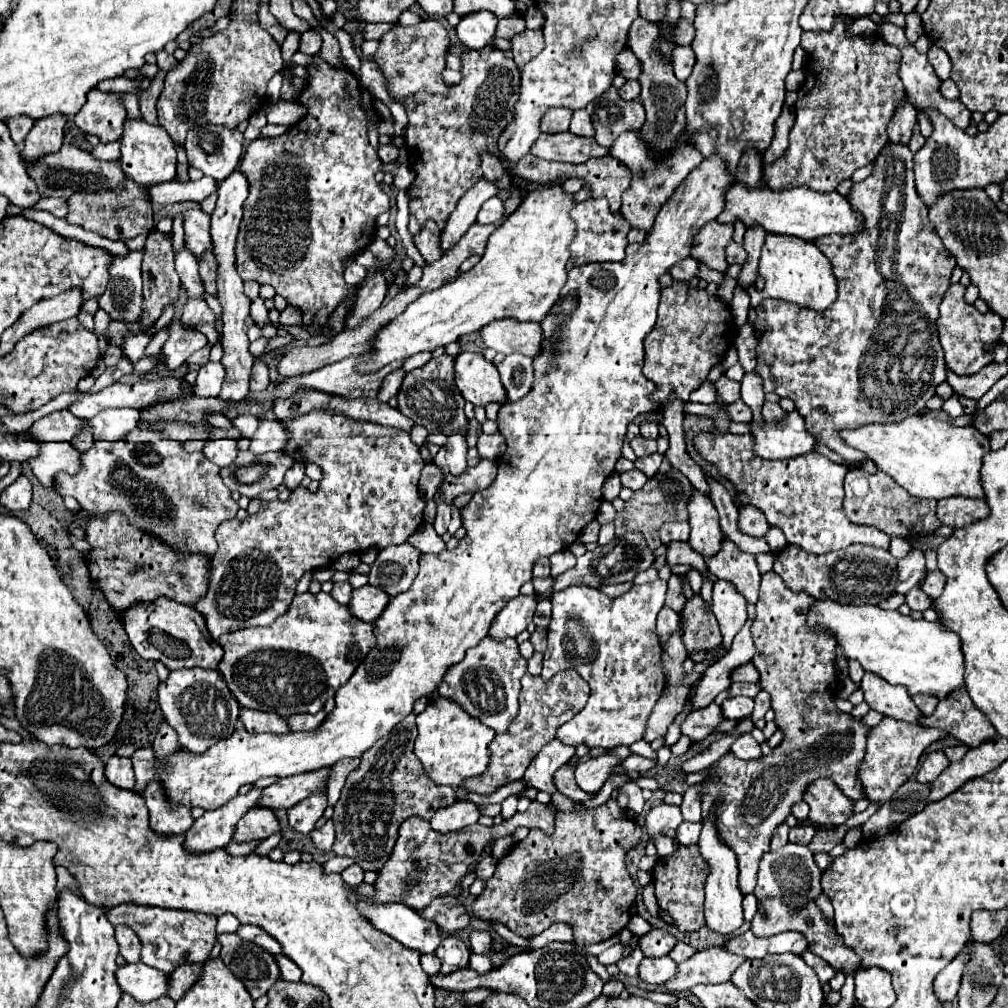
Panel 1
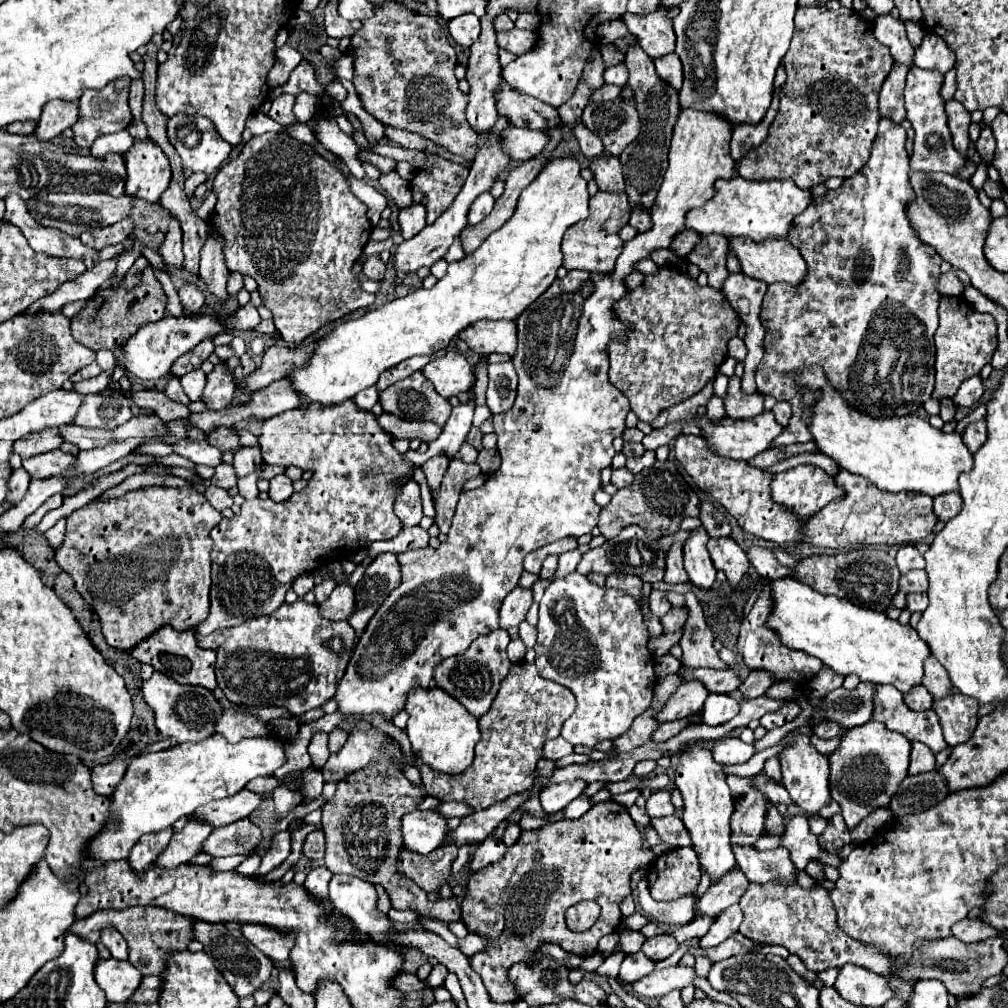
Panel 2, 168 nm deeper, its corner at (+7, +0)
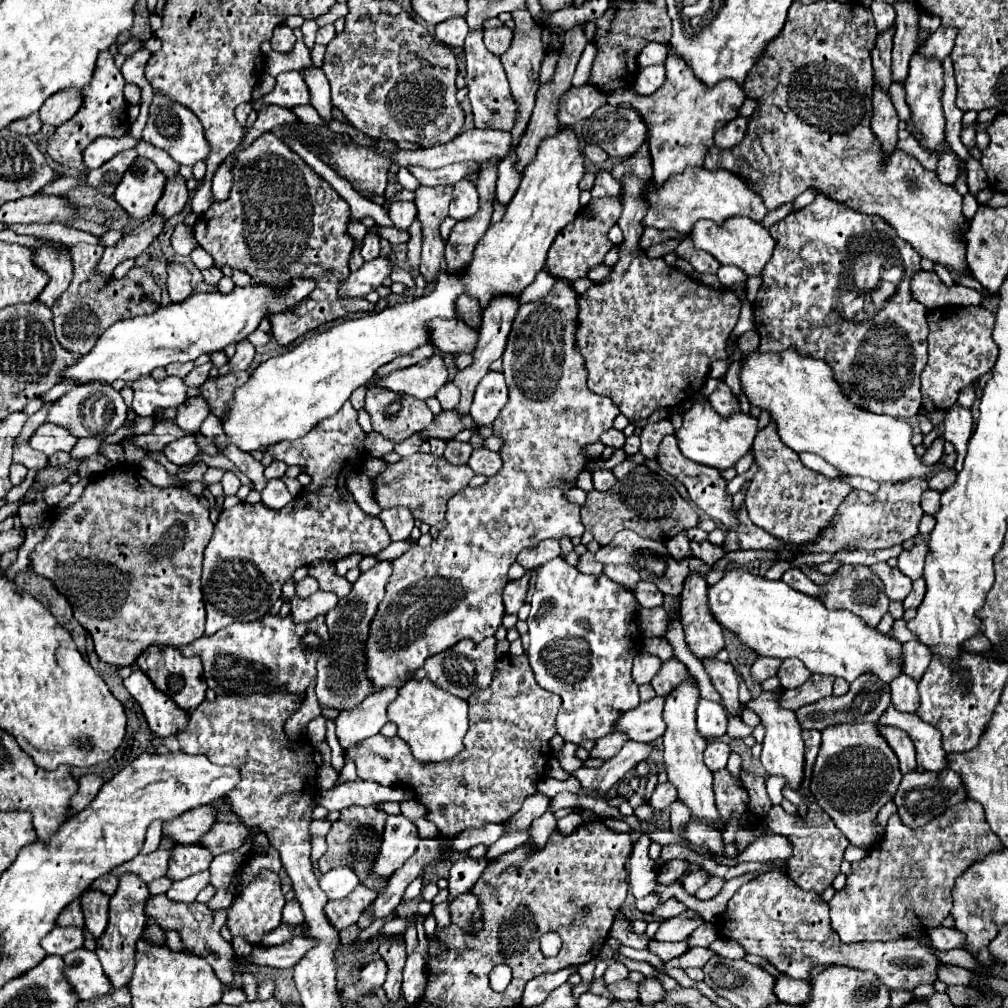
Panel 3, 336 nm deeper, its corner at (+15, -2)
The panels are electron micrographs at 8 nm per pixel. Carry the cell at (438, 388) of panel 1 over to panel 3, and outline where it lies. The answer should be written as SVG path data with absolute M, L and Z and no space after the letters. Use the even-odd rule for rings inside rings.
M368 388L364 410L370 414L372 428L394 444L404 442L414 432L428 428L434 420L424 400L384 392L384 388Z

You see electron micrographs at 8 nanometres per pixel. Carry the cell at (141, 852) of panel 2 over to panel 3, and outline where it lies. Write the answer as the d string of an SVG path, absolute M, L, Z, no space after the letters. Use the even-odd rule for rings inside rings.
M120 876L118 892L110 898L110 918L104 934L98 940L96 956L104 968L104 974L108 976L112 988L122 988L128 984L128 976L132 976L132 956L136 952L136 942L140 940L146 918L144 918L144 902L150 898L148 886L142 880L136 880L136 876Z

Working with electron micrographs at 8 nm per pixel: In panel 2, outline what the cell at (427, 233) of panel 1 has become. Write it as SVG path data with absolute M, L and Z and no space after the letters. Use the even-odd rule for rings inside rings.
M412 204L400 210L400 232L404 240L414 238L426 226L426 210L420 204Z

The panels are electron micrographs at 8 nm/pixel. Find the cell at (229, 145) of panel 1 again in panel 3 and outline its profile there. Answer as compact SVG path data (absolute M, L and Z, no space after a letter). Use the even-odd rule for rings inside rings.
M154 92L152 96L148 122L142 132L142 140L150 142L156 148L166 150L172 156L172 160L176 160L182 166L194 166L198 160L206 160L208 156L208 142L204 140L204 128L200 120L196 118L196 114L160 92Z

